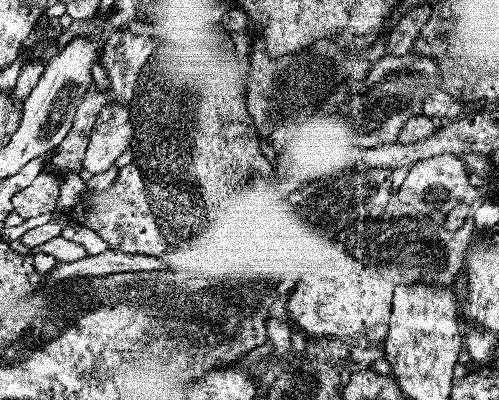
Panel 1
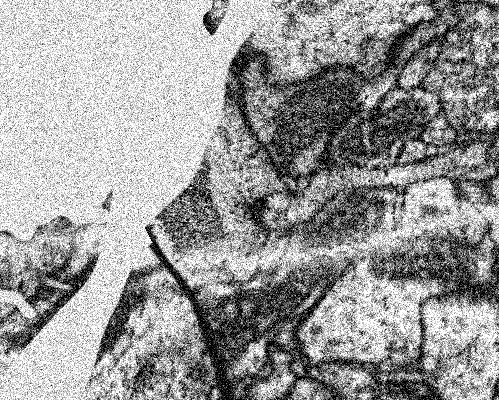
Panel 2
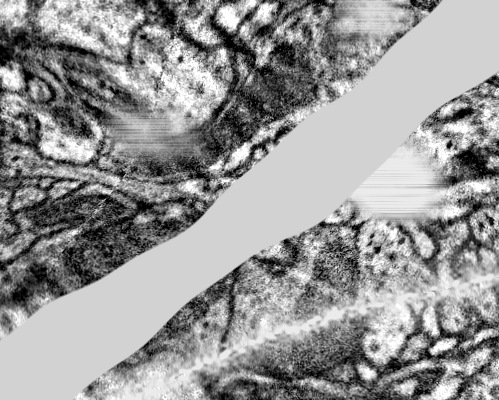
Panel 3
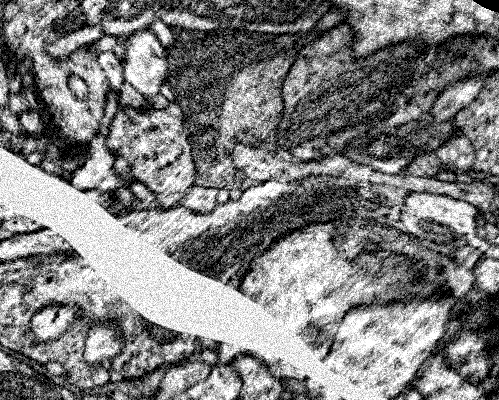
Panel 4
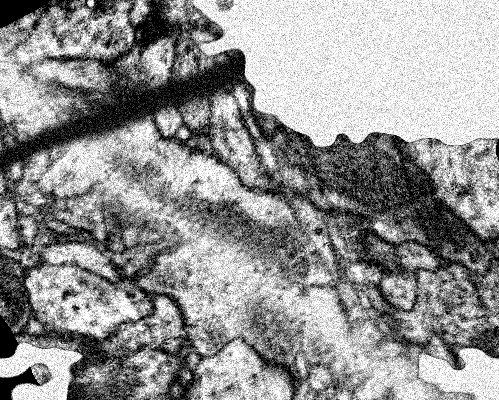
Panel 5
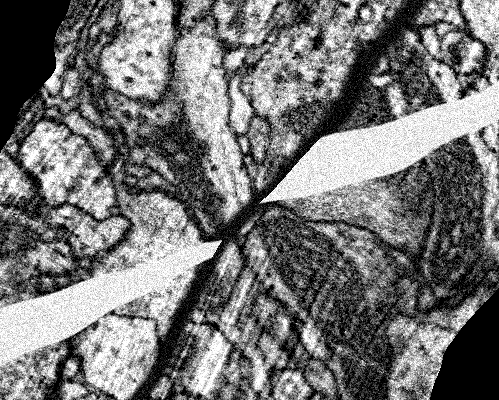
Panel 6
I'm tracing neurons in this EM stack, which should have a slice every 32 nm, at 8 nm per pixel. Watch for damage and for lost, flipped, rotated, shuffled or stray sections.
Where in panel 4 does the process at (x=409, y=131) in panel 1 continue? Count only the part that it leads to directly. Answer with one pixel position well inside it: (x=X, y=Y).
(x=425, y=166)

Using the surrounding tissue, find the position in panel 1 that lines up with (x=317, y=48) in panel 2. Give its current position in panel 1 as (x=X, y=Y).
(x=310, y=7)

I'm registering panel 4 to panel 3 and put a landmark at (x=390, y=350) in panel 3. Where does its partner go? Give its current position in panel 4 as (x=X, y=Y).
(x=140, y=51)

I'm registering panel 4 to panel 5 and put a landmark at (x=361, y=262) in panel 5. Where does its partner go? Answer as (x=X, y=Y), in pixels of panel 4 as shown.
(x=408, y=157)

